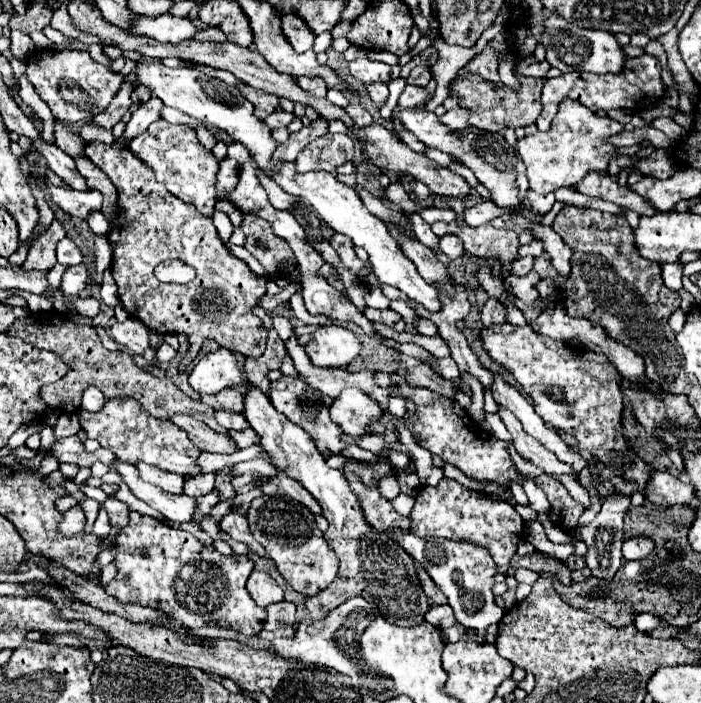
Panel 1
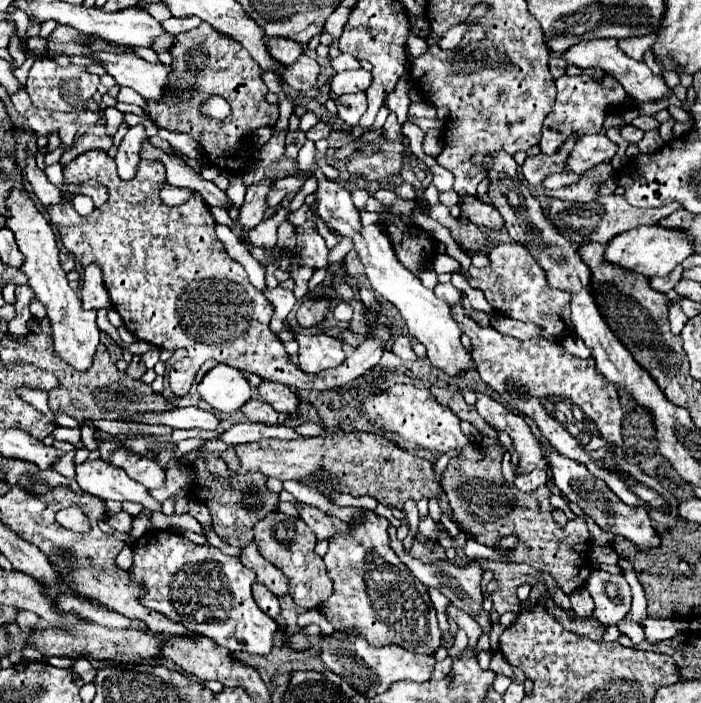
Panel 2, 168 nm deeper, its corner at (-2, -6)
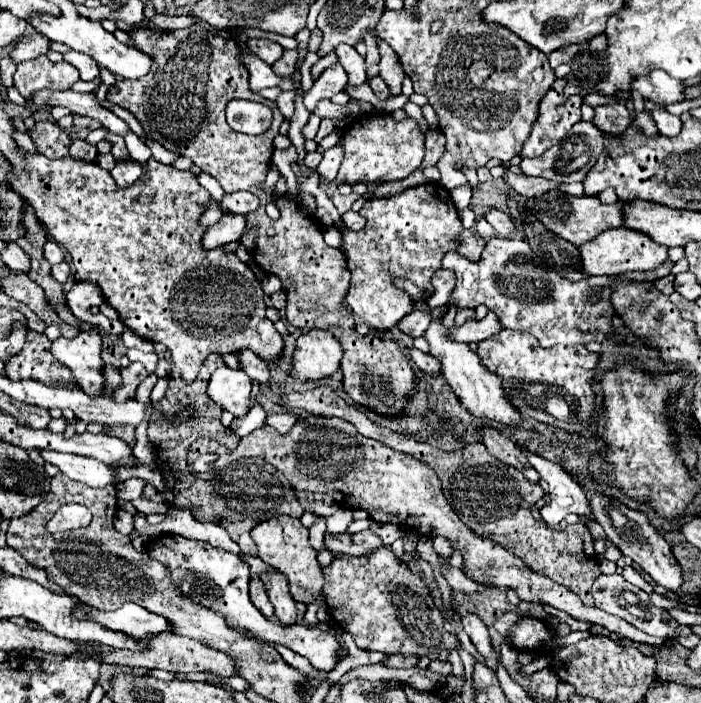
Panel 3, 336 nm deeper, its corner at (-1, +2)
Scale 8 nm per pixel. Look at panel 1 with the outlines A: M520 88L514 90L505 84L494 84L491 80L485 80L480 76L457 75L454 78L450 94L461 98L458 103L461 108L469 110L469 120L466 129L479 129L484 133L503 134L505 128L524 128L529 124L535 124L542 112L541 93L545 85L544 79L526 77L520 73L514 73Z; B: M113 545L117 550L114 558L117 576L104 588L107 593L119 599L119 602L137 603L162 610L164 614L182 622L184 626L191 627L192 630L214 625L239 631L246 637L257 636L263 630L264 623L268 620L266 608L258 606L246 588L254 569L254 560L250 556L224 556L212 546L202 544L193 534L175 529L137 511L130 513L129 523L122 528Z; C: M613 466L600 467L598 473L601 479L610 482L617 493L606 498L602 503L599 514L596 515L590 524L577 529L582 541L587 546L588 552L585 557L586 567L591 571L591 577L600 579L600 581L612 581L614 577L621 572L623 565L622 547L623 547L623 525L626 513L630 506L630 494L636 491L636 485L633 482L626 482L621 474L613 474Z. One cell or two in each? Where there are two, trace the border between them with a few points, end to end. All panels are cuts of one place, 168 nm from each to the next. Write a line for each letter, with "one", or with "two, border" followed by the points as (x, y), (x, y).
A: one
B: one
C: one

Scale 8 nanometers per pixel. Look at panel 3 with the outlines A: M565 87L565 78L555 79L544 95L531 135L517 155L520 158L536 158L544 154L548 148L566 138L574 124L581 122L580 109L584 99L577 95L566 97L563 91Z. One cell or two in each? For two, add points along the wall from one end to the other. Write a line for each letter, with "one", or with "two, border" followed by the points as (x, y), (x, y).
A: one

